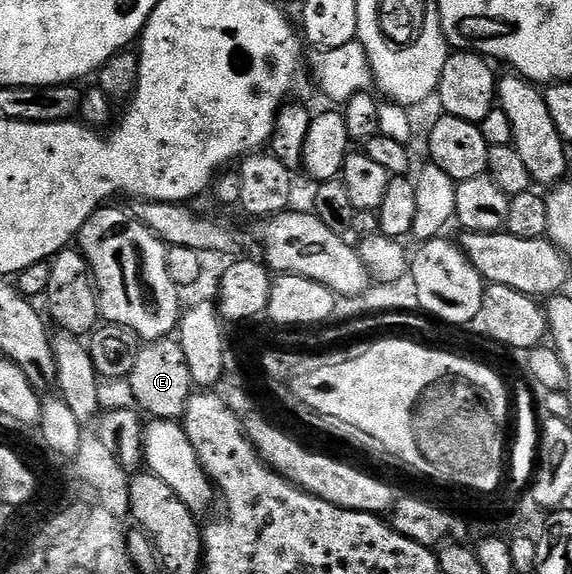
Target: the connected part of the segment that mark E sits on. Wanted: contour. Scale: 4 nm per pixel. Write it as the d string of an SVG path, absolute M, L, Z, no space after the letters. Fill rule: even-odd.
M167 337L150 341L140 347L137 362L128 376L136 407L149 414L148 417L158 420L182 419L187 403L193 392L191 375L185 362L184 351L176 339Z

